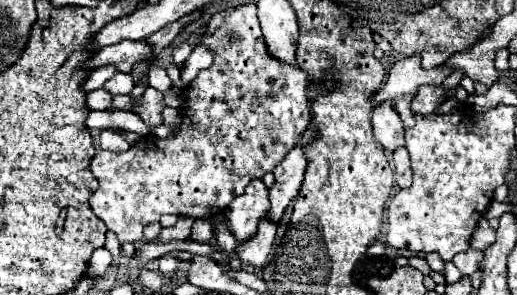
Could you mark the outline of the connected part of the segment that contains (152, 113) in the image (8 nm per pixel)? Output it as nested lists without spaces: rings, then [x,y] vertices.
[[[146,87],[146,93],[140,105],[134,107],[134,113],[138,113],[150,129],[154,129],[156,125],[162,123],[162,117],[160,117],[162,109],[164,109],[164,93],[154,87]]]

